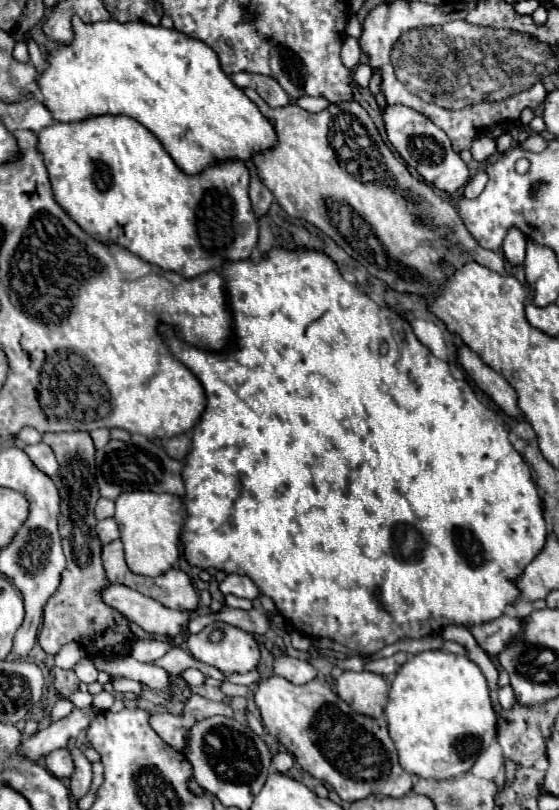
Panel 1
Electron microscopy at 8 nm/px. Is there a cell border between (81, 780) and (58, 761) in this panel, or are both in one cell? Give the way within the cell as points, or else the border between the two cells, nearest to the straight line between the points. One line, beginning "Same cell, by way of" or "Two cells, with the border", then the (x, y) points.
Two cells, with the border (65, 748), (70, 752), (70, 755), (73, 757), (74, 762), (74, 772), (73, 775), (70, 777)

